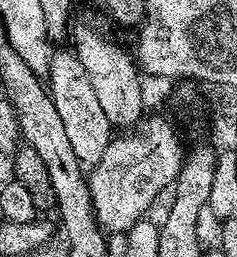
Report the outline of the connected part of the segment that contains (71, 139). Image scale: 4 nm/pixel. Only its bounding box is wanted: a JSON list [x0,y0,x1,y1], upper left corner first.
[48,50,112,166]

